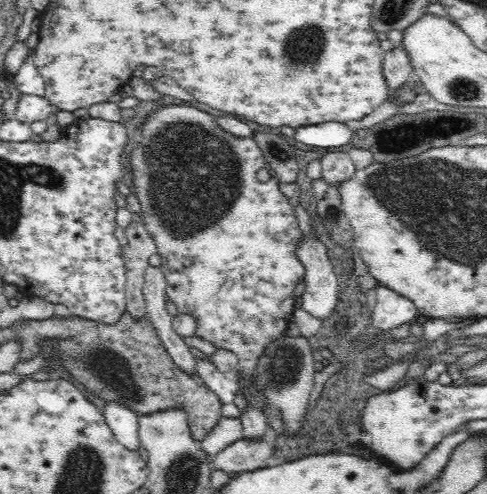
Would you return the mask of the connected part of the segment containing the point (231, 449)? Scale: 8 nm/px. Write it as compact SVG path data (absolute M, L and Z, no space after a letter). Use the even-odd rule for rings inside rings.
M242 439L218 453L216 458L211 457L211 468L213 472L228 473L230 476L237 472L266 470L262 469L262 462L272 462L272 456L273 441Z

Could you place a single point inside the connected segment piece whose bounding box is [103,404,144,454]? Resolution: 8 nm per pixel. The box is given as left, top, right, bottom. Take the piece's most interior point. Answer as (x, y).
(124, 424)

